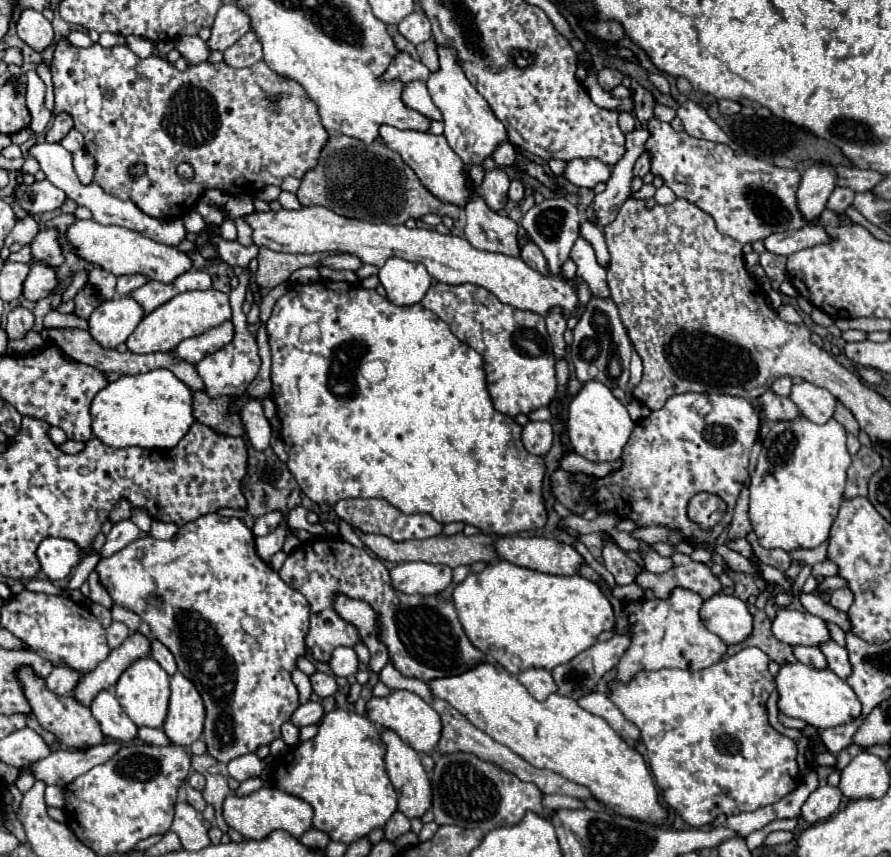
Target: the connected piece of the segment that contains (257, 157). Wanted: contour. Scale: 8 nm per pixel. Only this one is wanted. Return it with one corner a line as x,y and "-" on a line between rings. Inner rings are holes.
59,39
55,43
55,53
53,53
53,61
51,61
51,75
53,75
53,91
55,91
53,115
69,113
73,117
73,121
75,121
75,129
79,133
83,133
83,137
85,137
85,151
97,163
95,183
105,193
109,193
109,195
113,195
117,199
123,199
123,201
133,201
145,215
157,217
157,219
181,219
181,217
185,217
197,205
197,199
201,197
201,193
207,191
207,189
219,189
219,191
229,193
229,195
251,195
251,193
259,193
267,185
281,185
281,181
287,175
293,175
293,177
301,179
311,167
315,167
315,163
319,159
319,153
321,153
323,145
329,139
325,127
321,125
317,107
307,97
307,93
303,91
303,87
299,83
287,79
287,77
277,75
263,61
257,61
255,65
243,67
243,69
233,69
233,67
229,67
223,61
215,63
215,65
209,63
209,61
205,61
205,63
199,63
199,65
191,65
187,71
179,71
173,65
169,65
167,59
155,57
155,55
151,55
147,59
141,59
137,63
137,55
127,45
117,45
117,47
111,47
111,49
105,49
99,43
93,43
91,47
81,49
81,47
71,45
67,39
-
105,89
113,91
111,99
103,97
-
183,161
189,161
193,165
193,169
195,169
195,177
191,181
183,181
177,175
177,165
183,163
-
137,163
145,165
145,173
131,175
131,167
137,165

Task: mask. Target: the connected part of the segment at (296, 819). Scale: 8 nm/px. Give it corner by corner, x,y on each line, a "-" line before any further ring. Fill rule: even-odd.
261,787
259,791
247,797
237,797
237,795
227,797
223,805
223,815
225,815
227,825
239,831
245,839
265,839
275,829
285,829
293,837
301,837
307,829
311,829
313,807
307,801
293,797
281,789

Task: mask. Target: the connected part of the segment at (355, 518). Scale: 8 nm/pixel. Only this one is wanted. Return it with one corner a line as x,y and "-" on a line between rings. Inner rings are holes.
343,499
343,501
335,503
335,513
337,513
339,519
347,521
351,527
361,529
363,533
385,535
385,537
389,537
393,541
427,539
427,537
435,537
435,535
439,535
443,531
443,523
435,521
429,513
425,513
425,515
423,513
405,515
385,499

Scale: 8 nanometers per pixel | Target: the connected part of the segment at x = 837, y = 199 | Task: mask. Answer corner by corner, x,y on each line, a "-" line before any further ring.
835,187
827,201
827,209
835,211
835,213
843,213
853,203
853,195
855,195
855,191
849,187

